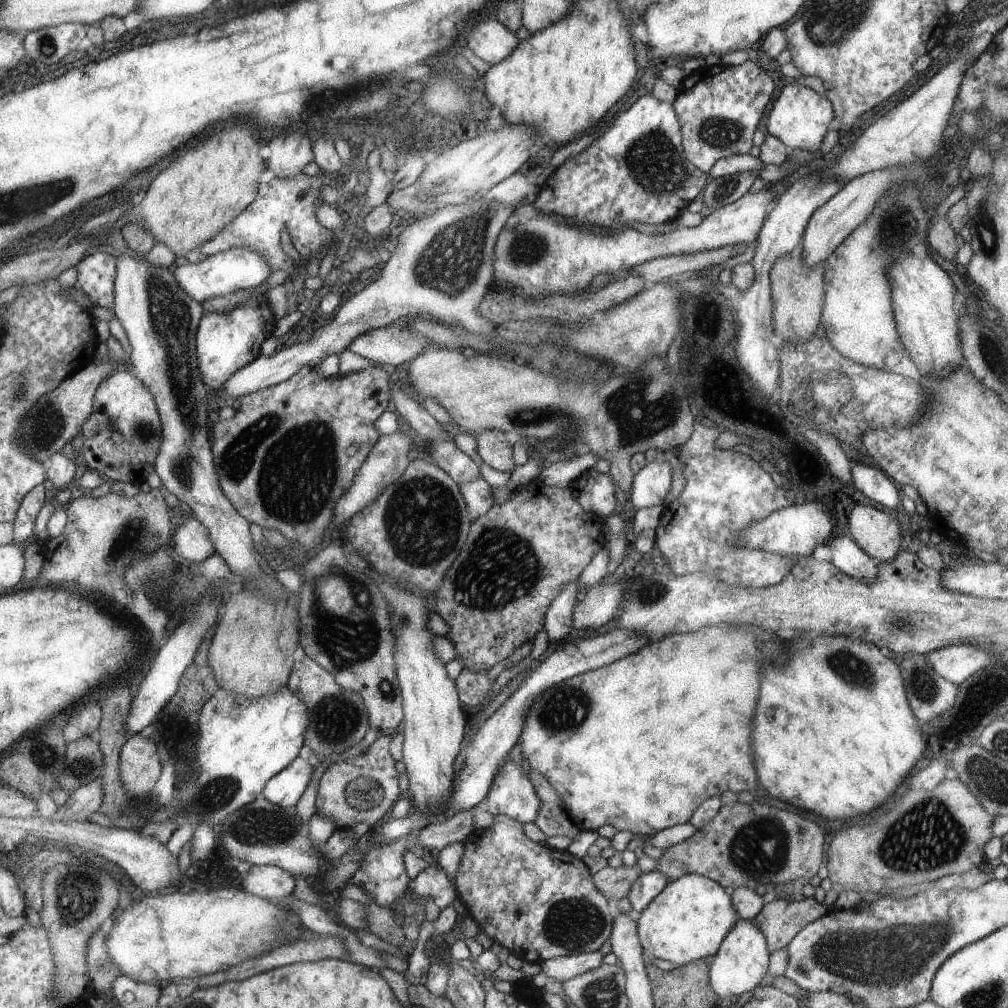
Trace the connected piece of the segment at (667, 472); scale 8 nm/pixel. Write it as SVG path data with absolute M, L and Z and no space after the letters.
M654 460L634 474L632 492L628 494L628 499L636 511L663 505L672 484L672 471L667 460L660 464Z

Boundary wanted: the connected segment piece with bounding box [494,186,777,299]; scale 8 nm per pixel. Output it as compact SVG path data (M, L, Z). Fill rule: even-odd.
M767 186L759 192L746 193L720 210L712 211L698 226L680 226L678 230L650 236L631 227L614 231L614 234L594 234L582 230L582 227L564 228L556 224L556 215L542 213L530 219L523 218L514 229L502 230L498 236L494 288L512 290L513 293L534 299L558 293L571 295L588 290L598 276L622 279L634 267L658 257L754 243L776 200L770 186Z

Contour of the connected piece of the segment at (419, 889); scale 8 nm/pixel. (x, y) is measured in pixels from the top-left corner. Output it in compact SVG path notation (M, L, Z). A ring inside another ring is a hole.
M430 865L421 870L414 879L413 898L430 896L438 908L450 906L458 898L455 884L448 877L448 873L436 865Z

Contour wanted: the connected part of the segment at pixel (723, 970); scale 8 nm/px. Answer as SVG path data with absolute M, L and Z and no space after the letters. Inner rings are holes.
M739 918L733 930L721 944L716 955L710 959L709 983L718 995L719 1002L728 996L742 996L750 992L768 975L768 964L771 956L768 954L768 941L764 933L754 924L754 921Z

